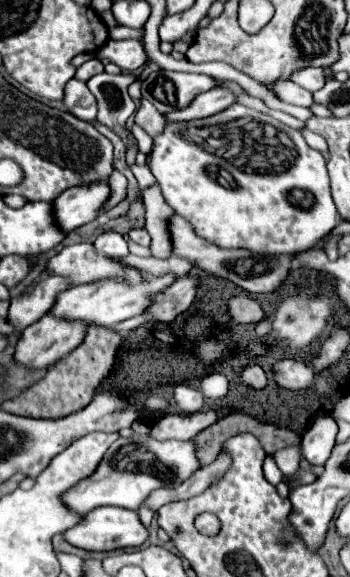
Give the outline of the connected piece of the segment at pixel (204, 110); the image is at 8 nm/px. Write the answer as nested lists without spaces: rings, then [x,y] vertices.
[[[212,88],[212,90],[196,96],[190,106],[176,110],[176,112],[170,112],[170,114],[164,114],[164,120],[166,122],[190,122],[190,120],[196,120],[196,118],[208,118],[216,112],[222,112],[224,108],[228,108],[234,102],[236,100],[234,100],[230,90]]]

